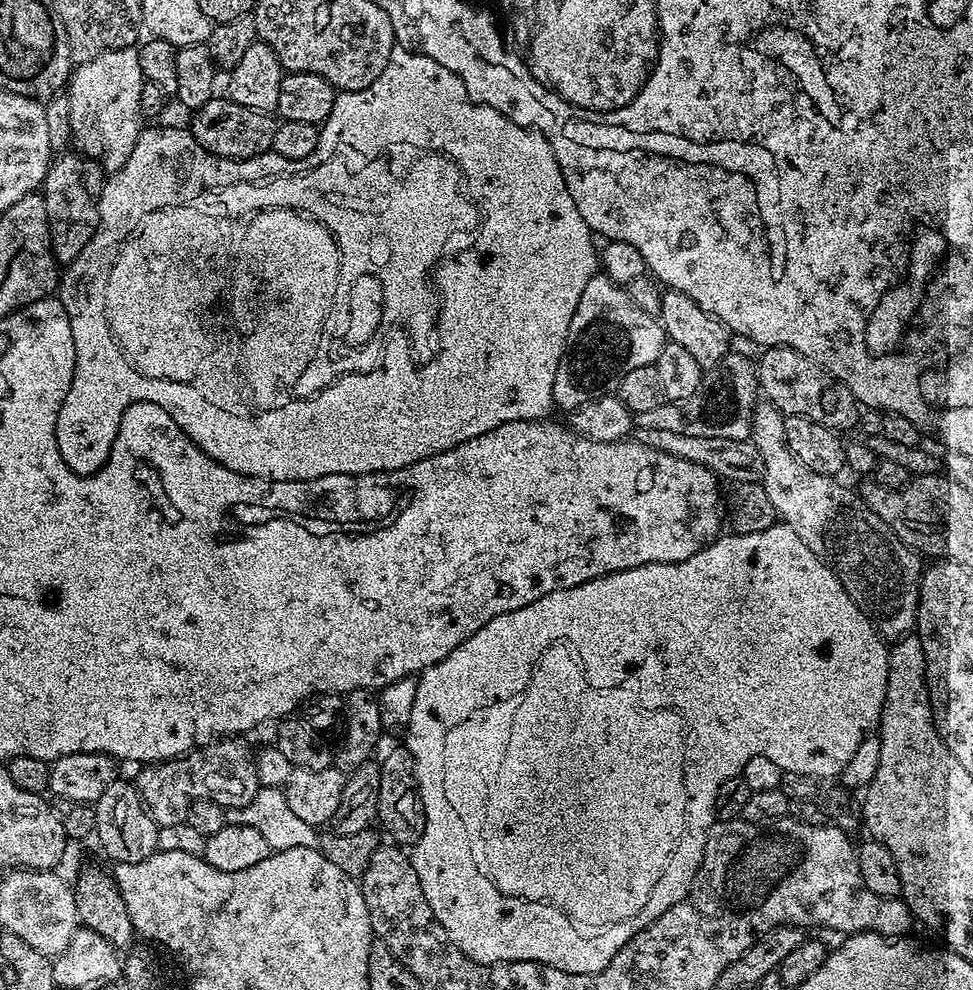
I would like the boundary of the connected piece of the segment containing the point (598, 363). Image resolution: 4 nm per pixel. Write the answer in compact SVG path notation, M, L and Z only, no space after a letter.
M603 274L592 276L590 282L586 282L586 290L582 290L578 310L574 310L566 350L554 374L553 405L571 410L599 396L615 393L630 370L655 364L665 342L659 319L646 314L646 310L630 298L627 287L615 284Z

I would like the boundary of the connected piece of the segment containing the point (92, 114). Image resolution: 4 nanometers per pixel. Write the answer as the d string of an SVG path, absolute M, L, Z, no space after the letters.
M135 47L103 52L98 54L98 58L90 58L90 62L82 62L73 67L66 93L68 92L68 124L72 127L72 140L76 143L74 148L77 153L97 160L105 173L114 173L126 166L126 158L130 158L130 150L134 150L134 142L138 142L142 131L140 103L145 83L140 53Z

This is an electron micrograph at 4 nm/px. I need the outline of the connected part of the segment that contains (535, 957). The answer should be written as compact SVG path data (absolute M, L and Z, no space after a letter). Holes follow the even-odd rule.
M777 522L768 530L758 533L729 535L717 536L712 543L698 550L698 554L682 562L634 566L630 570L599 576L566 590L554 590L554 594L546 594L546 598L538 598L538 602L530 602L530 606L498 614L498 618L490 618L482 630L470 634L466 642L450 650L442 662L419 673L418 694L414 694L410 726L403 733L402 744L414 758L416 784L424 804L426 826L410 855L414 870L418 870L418 882L422 882L422 894L426 894L430 910L434 910L434 918L442 922L446 934L450 934L450 942L454 942L454 946L458 946L466 958L479 964L509 964L529 960L566 970L570 974L601 972L610 966L614 954L618 954L618 950L622 950L630 938L646 930L650 922L662 918L670 906L678 906L678 902L690 894L706 854L708 828L717 821L718 790L722 790L722 785L730 782L730 778L741 775L750 758L770 758L770 762L778 765L784 773L836 778L846 762L850 762L854 750L858 750L862 738L877 731L888 685L889 649L867 614L852 601L850 594L846 594L842 582L831 567L813 554L810 546L806 546L806 542L802 542L802 538L798 538L798 534L794 534L787 524ZM592 616L608 616L608 648L628 648L632 640L640 640L640 644L648 644L648 648L652 648L652 676L660 672L660 700L648 700L648 688L640 688L640 680L620 680L620 684L592 684L592 664L588 664L588 660L584 660L584 652L576 648L576 640L568 640L568 636L564 636L564 632L572 632L580 620L588 624ZM472 710L478 710L476 716L466 715L467 711ZM504 716L510 716L512 720L508 722ZM504 770L508 774L512 772L510 802L524 802L520 818L506 818L512 814L506 814L504 810L512 810L508 808L512 804L502 802L500 796ZM476 872L480 872L480 876L492 876L504 890L524 896L526 903L504 900L504 896L500 896L500 892L496 892L488 880L480 880ZM553 900L570 902L570 908L557 909L554 905L538 907L538 902ZM564 916L570 918L578 928L584 928L588 934L604 932L604 936L584 940L584 936L576 936L576 932L572 932L572 924L568 924Z

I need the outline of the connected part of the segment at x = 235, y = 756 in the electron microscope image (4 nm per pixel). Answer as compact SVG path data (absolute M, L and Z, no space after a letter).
M221 738L213 740L211 744L197 748L194 752L187 752L185 756L177 756L174 760L161 760L158 764L149 764L139 769L140 773L134 777L136 789L140 792L140 800L144 809L150 814L157 828L183 824L188 818L188 808L195 800L209 800L218 802L225 810L244 808L254 798L256 791L261 788L258 774L255 770L256 757L253 749L248 749L244 738Z

